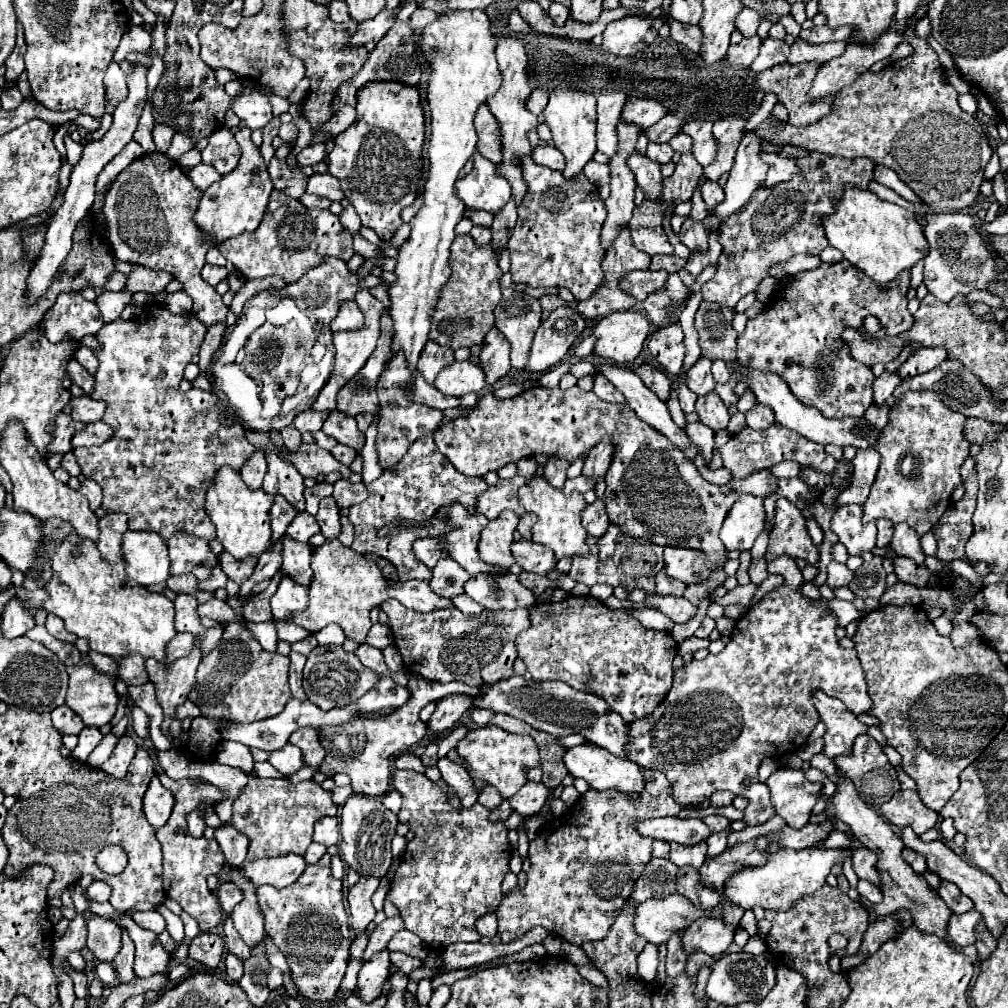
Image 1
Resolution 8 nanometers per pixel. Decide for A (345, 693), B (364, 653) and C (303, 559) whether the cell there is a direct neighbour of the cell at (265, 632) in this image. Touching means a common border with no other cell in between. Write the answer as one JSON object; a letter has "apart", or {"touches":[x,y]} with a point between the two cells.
{"A":"apart","B":"apart","C":"apart"}

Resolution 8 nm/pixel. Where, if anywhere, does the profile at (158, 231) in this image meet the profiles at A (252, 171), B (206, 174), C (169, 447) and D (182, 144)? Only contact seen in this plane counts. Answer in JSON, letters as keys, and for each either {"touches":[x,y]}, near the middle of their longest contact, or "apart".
{"A":{"touches":[195,225]},"B":{"touches":[192,182]},"C":{"touches":[199,321]},"D":{"touches":[169,157]}}

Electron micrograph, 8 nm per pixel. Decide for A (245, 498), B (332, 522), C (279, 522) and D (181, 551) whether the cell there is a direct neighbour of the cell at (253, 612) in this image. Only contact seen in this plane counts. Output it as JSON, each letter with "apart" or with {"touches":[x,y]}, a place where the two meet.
{"A":"apart","B":"apart","C":"apart","D":"apart"}

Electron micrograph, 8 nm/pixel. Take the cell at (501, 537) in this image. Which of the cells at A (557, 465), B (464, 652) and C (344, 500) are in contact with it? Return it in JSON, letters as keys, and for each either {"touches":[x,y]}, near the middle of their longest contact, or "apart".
{"A":"apart","B":"apart","C":"apart"}

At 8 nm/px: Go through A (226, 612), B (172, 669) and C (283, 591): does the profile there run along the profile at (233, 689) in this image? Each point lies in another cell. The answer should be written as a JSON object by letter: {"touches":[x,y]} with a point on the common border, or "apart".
{"A":{"touches":[236,621]},"B":{"touches":[195,678]},"C":"apart"}

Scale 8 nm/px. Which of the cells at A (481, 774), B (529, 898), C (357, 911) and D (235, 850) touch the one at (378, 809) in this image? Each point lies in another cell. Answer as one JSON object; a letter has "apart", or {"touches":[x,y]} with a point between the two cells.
{"A":"apart","B":"apart","C":{"touches":[371,876]},"D":"apart"}

